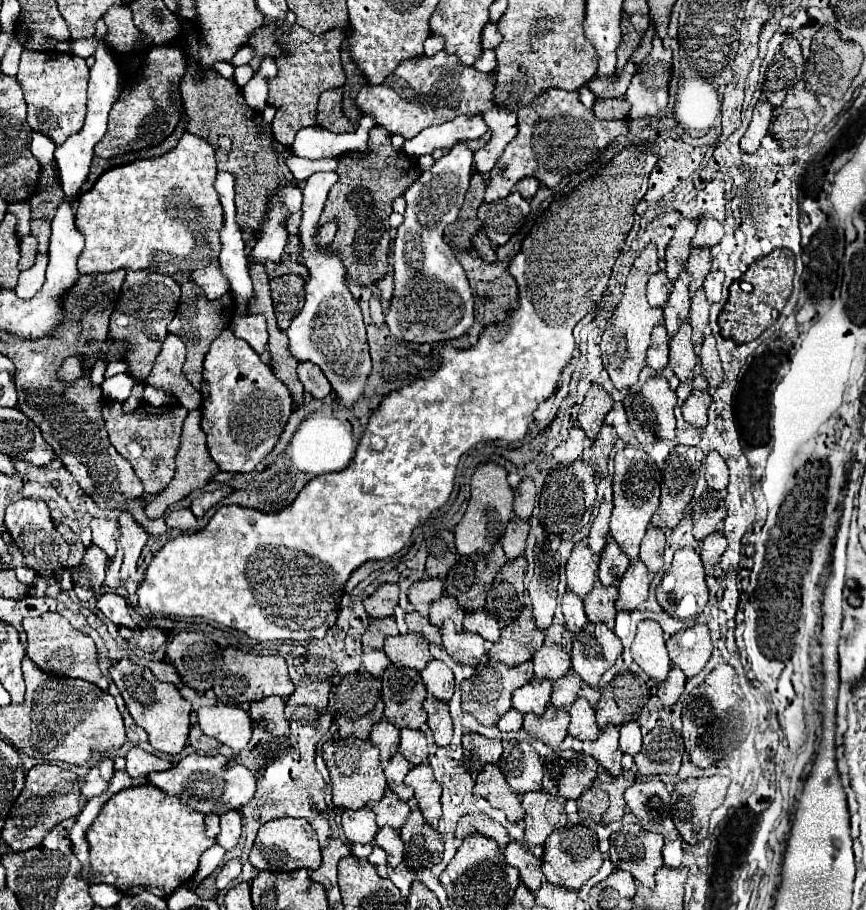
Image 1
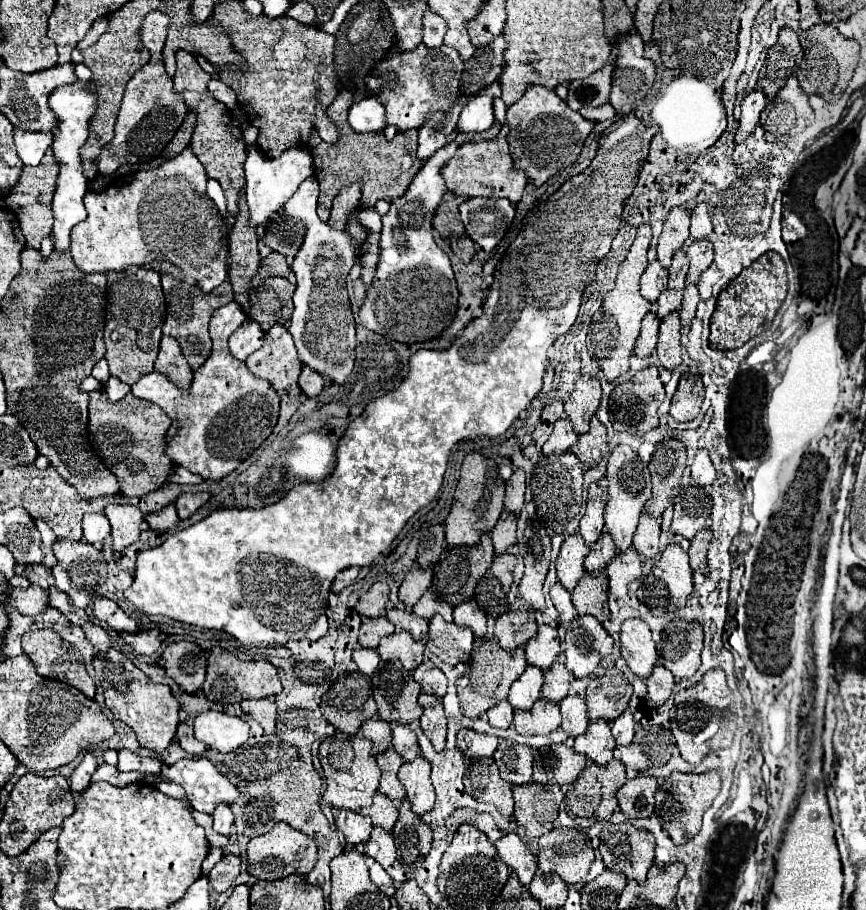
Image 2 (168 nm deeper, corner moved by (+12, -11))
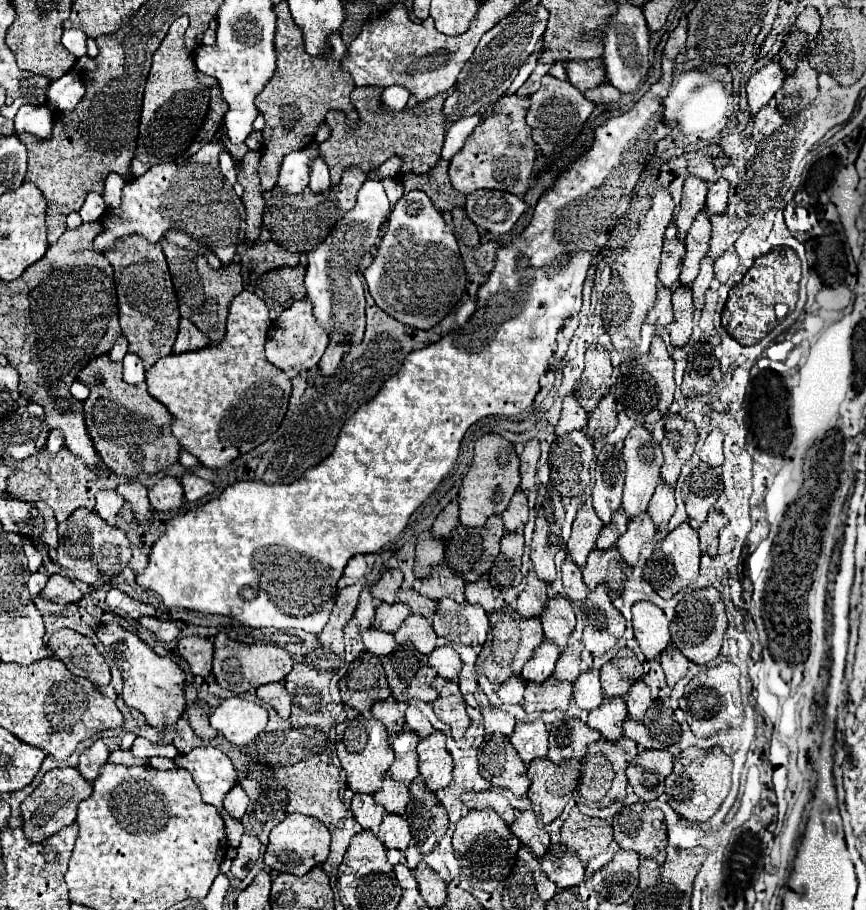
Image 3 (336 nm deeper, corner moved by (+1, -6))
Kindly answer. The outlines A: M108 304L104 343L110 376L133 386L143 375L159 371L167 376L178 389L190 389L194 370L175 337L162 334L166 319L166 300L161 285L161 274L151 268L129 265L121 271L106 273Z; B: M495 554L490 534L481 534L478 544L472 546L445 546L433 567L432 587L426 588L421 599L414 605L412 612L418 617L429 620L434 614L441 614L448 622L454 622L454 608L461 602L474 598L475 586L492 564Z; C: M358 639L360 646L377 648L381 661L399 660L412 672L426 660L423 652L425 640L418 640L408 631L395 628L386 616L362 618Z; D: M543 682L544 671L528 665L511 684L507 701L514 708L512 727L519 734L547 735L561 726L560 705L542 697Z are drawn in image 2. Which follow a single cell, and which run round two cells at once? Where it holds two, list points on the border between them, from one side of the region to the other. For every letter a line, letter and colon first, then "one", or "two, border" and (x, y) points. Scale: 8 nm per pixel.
A: two, border (162, 334), (159, 340), (158, 352), (153, 361), (154, 370)
B: two, border (432, 587), (441, 598), (454, 607)
C: two, border (396, 628), (391, 634), (383, 636), (376, 647)
D: two, border (541, 695), (529, 708), (514, 709)

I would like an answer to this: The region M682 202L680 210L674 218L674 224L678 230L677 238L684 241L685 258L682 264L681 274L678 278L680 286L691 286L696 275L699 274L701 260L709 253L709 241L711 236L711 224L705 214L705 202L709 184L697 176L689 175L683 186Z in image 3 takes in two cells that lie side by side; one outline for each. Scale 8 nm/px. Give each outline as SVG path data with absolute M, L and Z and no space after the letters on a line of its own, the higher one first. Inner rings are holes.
M689 175L683 186L682 202L680 210L674 218L674 224L678 230L677 238L686 239L692 221L696 219L700 211L705 211L705 202L709 184L697 176Z
M700 211L692 226L688 230L685 245L685 258L681 274L678 278L680 286L691 286L696 275L699 274L701 260L709 253L711 224L705 211Z

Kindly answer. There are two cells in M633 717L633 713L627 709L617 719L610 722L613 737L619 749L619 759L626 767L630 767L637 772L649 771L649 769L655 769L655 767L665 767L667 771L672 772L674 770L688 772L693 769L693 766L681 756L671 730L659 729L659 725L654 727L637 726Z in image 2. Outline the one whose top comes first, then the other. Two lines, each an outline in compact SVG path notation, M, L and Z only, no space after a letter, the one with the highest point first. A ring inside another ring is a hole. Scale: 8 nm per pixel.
M627 709L626 711L623 711L617 719L610 722L617 747L629 746L631 743L637 728L637 724L633 717L633 713Z
M659 725L637 726L629 746L618 746L619 759L637 772L665 767L667 771L688 772L693 766L681 756L671 730L659 729Z

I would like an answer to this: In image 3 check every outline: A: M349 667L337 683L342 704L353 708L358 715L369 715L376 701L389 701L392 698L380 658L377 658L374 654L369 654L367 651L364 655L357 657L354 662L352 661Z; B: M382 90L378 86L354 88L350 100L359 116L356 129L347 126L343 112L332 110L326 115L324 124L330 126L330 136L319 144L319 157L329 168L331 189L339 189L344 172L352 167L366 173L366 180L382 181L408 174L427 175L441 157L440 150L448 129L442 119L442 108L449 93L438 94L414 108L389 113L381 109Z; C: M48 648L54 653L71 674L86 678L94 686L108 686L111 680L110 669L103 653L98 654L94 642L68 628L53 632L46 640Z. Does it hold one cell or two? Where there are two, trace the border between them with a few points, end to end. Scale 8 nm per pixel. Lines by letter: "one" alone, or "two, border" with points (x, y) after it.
A: one
B: two, border (366, 173), (377, 167), (391, 155), (395, 155), (401, 159), (397, 172), (398, 175)
C: one

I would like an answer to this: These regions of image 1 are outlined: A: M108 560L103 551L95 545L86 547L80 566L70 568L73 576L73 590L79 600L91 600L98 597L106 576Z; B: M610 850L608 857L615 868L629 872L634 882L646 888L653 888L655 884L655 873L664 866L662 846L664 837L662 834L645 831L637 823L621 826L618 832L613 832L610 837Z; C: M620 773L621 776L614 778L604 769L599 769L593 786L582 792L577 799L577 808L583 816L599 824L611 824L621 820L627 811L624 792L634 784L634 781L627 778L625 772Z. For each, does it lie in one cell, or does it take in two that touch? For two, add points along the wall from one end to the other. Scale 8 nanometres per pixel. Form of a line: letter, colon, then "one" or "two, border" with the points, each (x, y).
A: one
B: one
C: one

